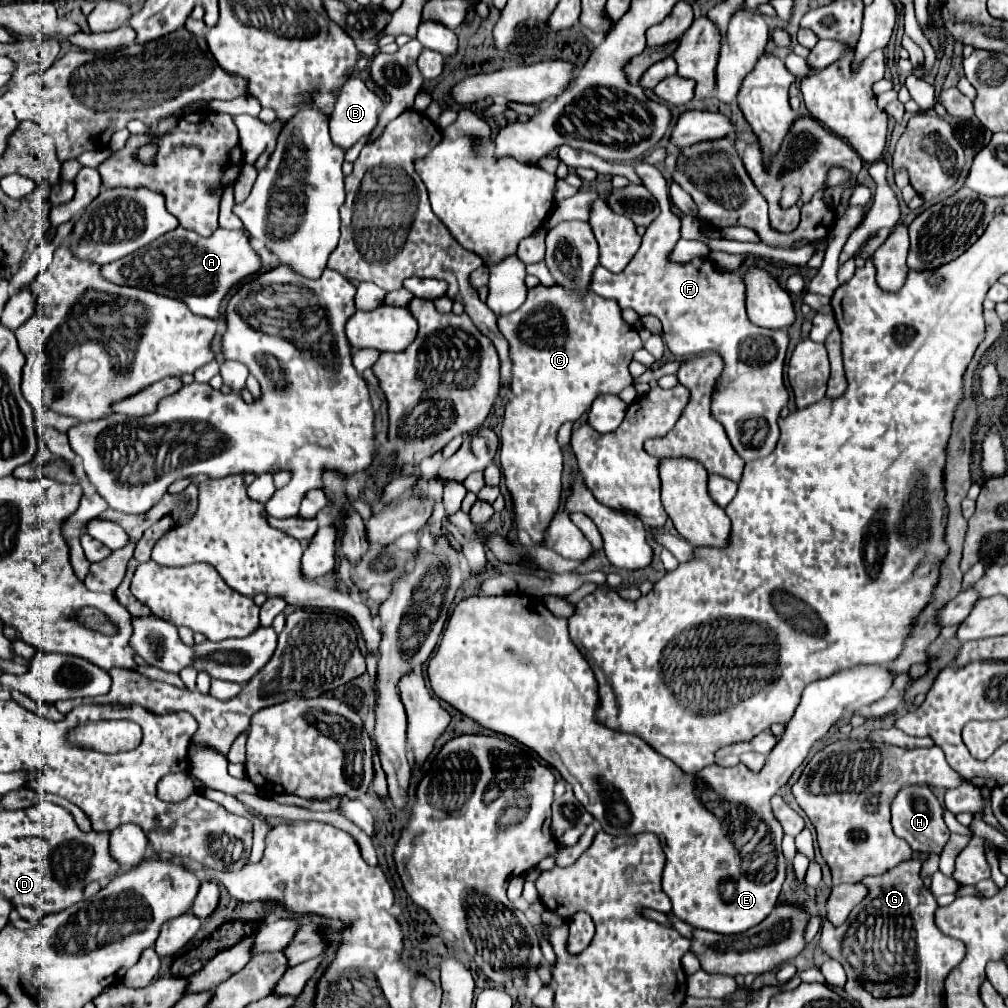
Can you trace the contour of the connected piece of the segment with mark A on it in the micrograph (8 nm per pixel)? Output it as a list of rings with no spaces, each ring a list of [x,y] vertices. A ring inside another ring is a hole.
[[[175,228],[149,246],[101,266],[101,276],[113,284],[145,288],[163,296],[185,300],[193,314],[217,318],[219,304],[229,288],[255,274],[259,268],[259,256],[243,232],[217,230],[215,236],[203,238],[191,230]]]

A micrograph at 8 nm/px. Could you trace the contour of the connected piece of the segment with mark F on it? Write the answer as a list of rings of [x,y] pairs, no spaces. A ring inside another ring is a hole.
[[[641,163],[635,171],[657,199],[660,214],[647,226],[643,244],[627,268],[613,274],[603,266],[597,266],[593,272],[593,286],[589,286],[589,290],[601,298],[617,300],[621,308],[633,308],[637,314],[657,316],[663,322],[665,344],[675,356],[691,356],[709,350],[717,352],[725,366],[715,382],[711,414],[723,424],[731,446],[745,462],[763,458],[773,452],[777,444],[777,418],[789,400],[783,383],[789,332],[769,330],[749,322],[745,312],[743,280],[739,274],[723,272],[705,258],[695,258],[685,264],[671,260],[671,252],[679,240],[677,228],[681,228],[681,220],[671,214],[669,186],[653,165]],[[643,169],[647,169],[647,177],[643,177]]]

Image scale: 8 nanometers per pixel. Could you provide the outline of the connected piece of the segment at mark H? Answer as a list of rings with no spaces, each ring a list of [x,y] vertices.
[[[905,786],[895,796],[895,800],[891,804],[891,824],[893,824],[893,832],[899,838],[907,840],[909,846],[913,848],[913,852],[941,854],[951,838],[951,832],[949,832],[947,824],[943,822],[943,808],[927,786]]]

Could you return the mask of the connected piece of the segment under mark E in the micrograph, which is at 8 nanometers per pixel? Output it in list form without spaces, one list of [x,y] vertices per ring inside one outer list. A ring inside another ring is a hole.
[[[509,593],[505,596],[471,596],[461,600],[445,626],[437,652],[429,660],[427,678],[437,698],[445,700],[483,728],[515,738],[557,768],[559,774],[573,786],[575,798],[601,822],[605,832],[617,836],[621,836],[621,832],[655,832],[667,856],[663,890],[673,902],[673,912],[693,928],[717,934],[745,932],[763,922],[763,918],[769,916],[777,904],[777,896],[785,882],[787,862],[781,854],[783,830],[773,818],[769,806],[771,796],[787,784],[795,768],[805,760],[809,748],[827,734],[845,710],[855,712],[875,700],[881,700],[893,682],[893,676],[885,666],[855,666],[811,682],[803,690],[793,718],[787,722],[785,732],[777,740],[777,746],[767,754],[767,760],[759,772],[739,762],[731,768],[713,764],[689,774],[669,758],[649,748],[641,738],[609,730],[595,722],[593,710],[597,706],[597,682],[593,670],[579,650],[573,648],[567,634],[567,620],[551,614],[539,599]],[[709,802],[719,802],[721,806],[731,806],[733,810],[727,818],[717,816],[713,810],[705,810]],[[733,834],[743,834],[743,848],[733,842]]]

